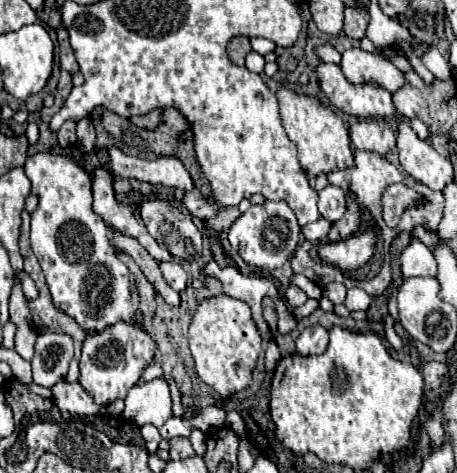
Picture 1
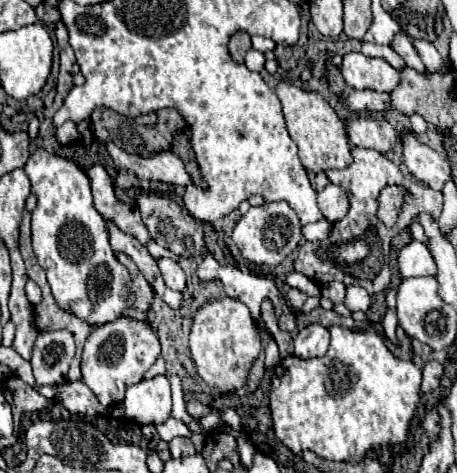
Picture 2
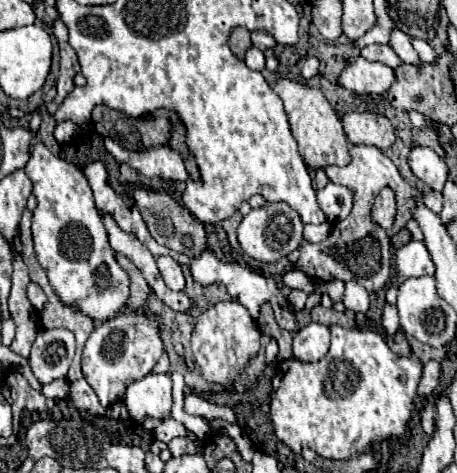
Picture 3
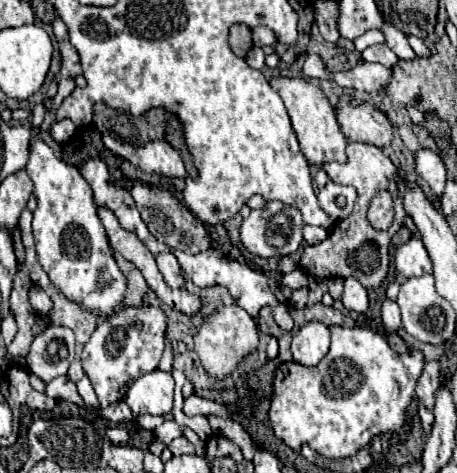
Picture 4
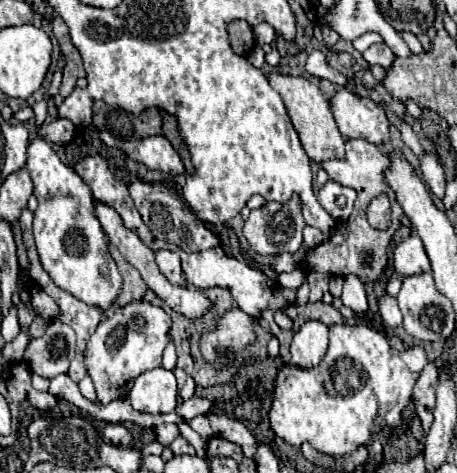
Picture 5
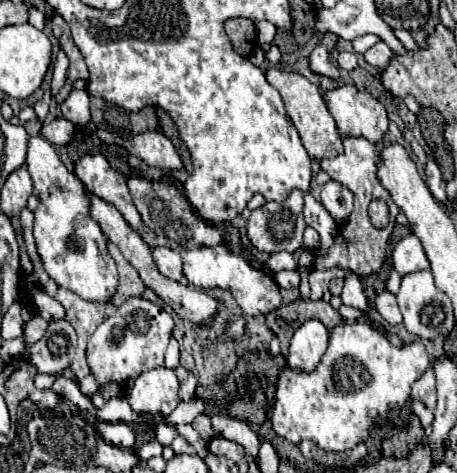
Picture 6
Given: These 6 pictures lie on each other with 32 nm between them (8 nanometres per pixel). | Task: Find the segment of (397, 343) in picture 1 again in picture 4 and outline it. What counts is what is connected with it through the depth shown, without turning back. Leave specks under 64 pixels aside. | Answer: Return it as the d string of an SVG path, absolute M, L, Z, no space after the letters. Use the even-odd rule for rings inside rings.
M384 300L384 304L382 304L382 324L390 332L396 332L400 328L400 310L398 310L396 302Z

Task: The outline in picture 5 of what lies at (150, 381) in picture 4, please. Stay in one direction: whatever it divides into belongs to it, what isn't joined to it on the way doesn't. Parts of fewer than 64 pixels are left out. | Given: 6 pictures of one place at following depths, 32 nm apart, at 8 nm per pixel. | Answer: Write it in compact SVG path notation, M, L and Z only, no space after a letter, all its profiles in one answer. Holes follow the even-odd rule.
M164 368L148 370L136 378L126 398L136 412L168 414L176 406L176 378Z

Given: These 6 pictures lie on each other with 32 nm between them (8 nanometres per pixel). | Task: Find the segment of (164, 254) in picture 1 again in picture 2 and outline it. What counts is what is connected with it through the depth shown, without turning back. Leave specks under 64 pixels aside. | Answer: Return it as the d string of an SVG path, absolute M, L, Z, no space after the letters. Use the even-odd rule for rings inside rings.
M96 164L88 170L90 182L92 182L92 194L94 194L94 208L98 210L98 214L104 220L110 220L112 224L116 224L122 232L138 238L138 242L142 246L148 248L148 252L160 260L160 258L178 258L174 256L168 248L160 248L152 236L148 234L148 228L144 226L140 212L136 208L136 204L124 204L116 198L114 194L114 186L112 186L112 178L108 176L108 172Z

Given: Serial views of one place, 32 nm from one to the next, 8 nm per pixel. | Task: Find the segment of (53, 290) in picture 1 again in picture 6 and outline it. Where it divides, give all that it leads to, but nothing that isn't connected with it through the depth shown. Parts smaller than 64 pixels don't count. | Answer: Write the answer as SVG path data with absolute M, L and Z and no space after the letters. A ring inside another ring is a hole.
M42 134L30 138L26 166L34 180L34 196L38 198L38 208L34 212L34 238L36 238L36 248L42 258L44 270L60 288L72 290L82 300L108 304L118 286L118 272L116 272L116 264L114 264L112 256L106 250L108 240L106 240L104 232L100 230L100 226L96 224L96 220L92 220L92 216L90 216L90 202L88 202L86 186L80 182L80 178L74 172L70 172L60 162L58 154L54 152L50 142L46 142L46 138Z

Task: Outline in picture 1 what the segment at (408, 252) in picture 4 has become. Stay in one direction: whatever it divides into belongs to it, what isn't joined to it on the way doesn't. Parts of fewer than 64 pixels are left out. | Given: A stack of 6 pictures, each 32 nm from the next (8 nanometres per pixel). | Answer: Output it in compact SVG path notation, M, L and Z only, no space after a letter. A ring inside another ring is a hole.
M412 240L400 254L400 264L402 264L402 274L404 278L410 276L436 276L436 258L424 246L420 240Z

